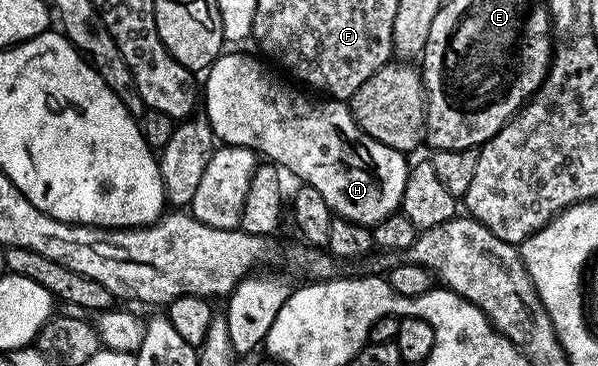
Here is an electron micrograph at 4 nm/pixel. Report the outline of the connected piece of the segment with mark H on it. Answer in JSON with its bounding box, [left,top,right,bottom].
[203,53,410,229]

